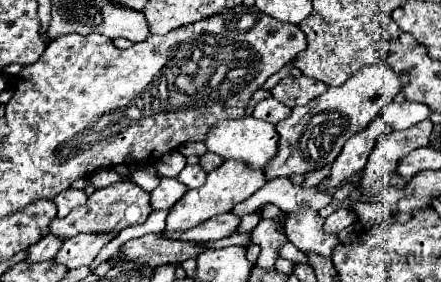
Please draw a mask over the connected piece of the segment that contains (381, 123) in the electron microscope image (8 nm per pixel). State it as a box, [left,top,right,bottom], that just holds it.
[325,113,395,189]

